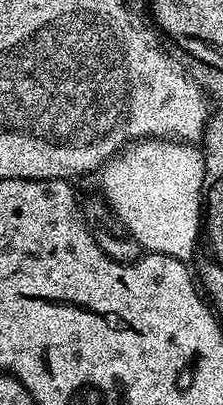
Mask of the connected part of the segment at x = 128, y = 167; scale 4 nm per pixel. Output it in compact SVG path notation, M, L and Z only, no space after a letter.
M151 138L148 140L136 140L133 144L122 149L117 156L110 157L100 168L102 174L102 196L101 199L112 209L115 216L121 220L122 225L130 235L138 239L139 245L146 252L158 252L161 256L175 256L177 260L189 261L190 255L194 252L194 247L200 244L200 233L204 228L204 174L206 173L206 158L201 147L190 142L179 142L177 140L164 140L161 138Z

